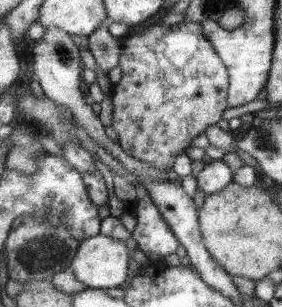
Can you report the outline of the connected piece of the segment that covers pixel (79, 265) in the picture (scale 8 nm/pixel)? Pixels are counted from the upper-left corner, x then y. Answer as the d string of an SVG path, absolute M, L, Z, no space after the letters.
M98 234L82 239L70 270L85 287L108 290L128 279L128 247L122 240Z

